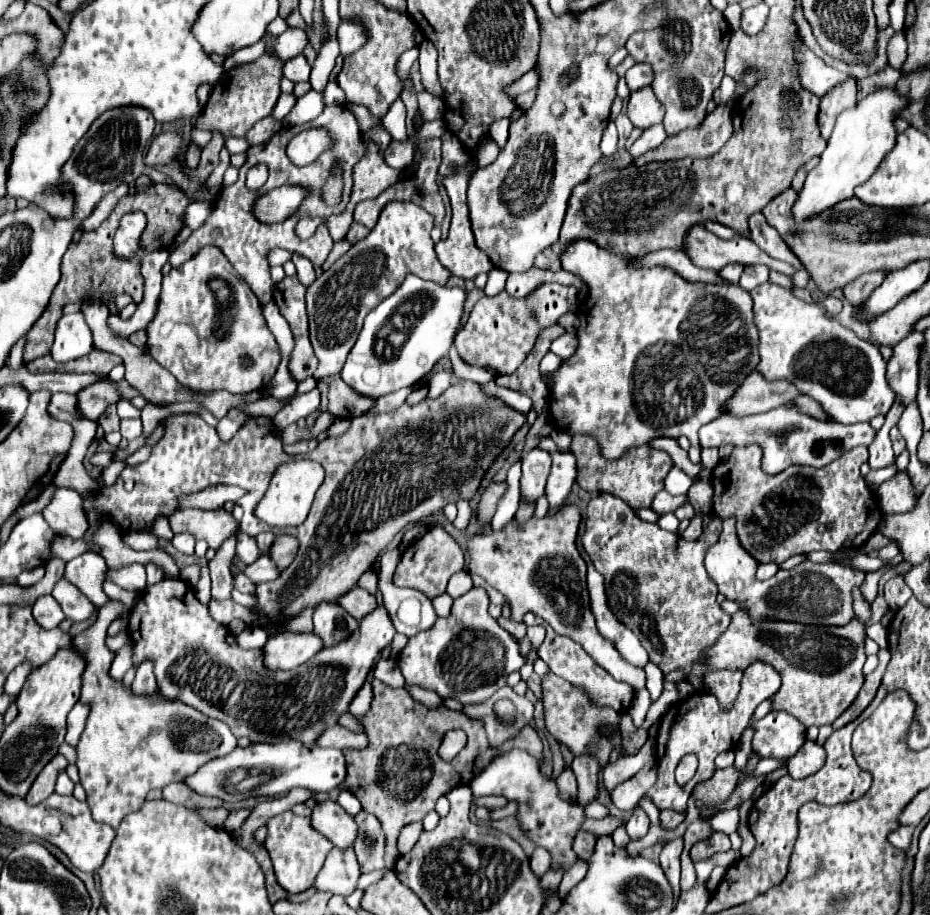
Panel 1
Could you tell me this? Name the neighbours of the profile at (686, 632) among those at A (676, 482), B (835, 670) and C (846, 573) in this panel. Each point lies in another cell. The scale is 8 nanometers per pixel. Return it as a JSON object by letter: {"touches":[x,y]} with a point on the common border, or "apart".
{"A":"apart","B":{"touches":[708,646]},"C":{"touches":[706,554]}}

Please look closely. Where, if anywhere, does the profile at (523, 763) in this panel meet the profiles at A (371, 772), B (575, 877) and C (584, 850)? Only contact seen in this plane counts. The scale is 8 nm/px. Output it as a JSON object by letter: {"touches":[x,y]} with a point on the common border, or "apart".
{"A":{"touches":[502,752]},"B":{"touches":[573,865]},"C":{"touches":[572,846]}}

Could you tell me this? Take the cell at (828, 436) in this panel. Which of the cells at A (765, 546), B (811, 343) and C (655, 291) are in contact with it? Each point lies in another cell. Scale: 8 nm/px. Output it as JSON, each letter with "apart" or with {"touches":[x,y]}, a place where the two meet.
{"A":{"touches":[794,465]},"B":{"touches":[847,424]},"C":{"touches":[711,421]}}

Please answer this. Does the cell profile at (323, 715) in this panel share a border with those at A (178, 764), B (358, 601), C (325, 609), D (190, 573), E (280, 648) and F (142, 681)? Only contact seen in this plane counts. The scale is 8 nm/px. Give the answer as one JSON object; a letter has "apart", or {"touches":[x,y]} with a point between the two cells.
{"A":{"touches":[200,711]},"B":{"touches":[368,612]},"C":{"touches":[344,638]},"D":{"touches":[185,581]},"E":{"touches":[292,668]},"F":{"touches":[153,671]}}

